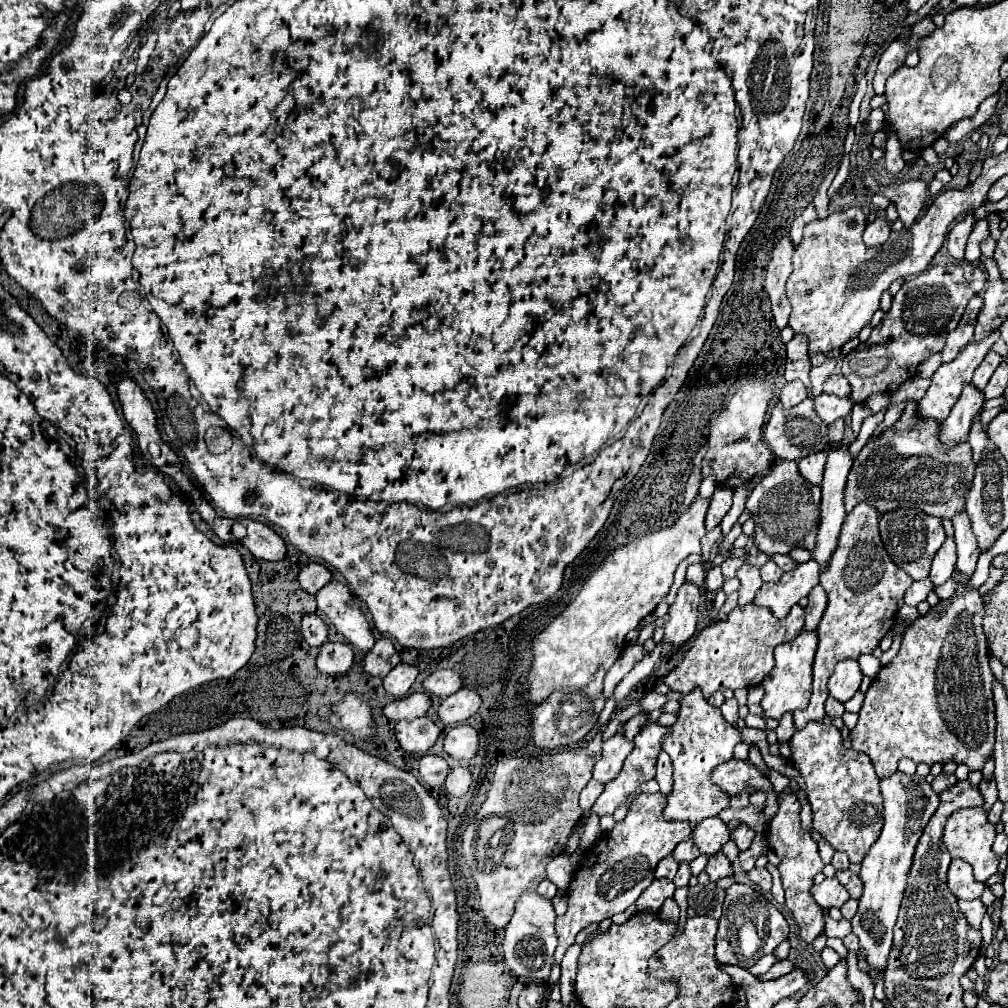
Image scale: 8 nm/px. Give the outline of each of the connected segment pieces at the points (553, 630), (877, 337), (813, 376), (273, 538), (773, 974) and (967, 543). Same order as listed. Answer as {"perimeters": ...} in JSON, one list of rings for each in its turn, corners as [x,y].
{"perimeters":[[[[696,499],[690,505],[690,509],[684,511],[672,527],[664,527],[660,531],[648,533],[644,537],[634,539],[632,543],[626,543],[614,549],[584,579],[578,597],[572,603],[568,603],[568,607],[532,639],[532,663],[526,675],[526,683],[528,683],[526,695],[534,705],[540,705],[554,691],[568,689],[568,687],[584,687],[586,683],[592,681],[594,673],[600,667],[604,667],[606,671],[612,667],[612,663],[620,657],[620,653],[626,647],[624,639],[628,631],[632,631],[646,615],[650,615],[656,609],[656,605],[664,599],[664,595],[668,593],[678,563],[690,553],[700,553],[700,539],[706,533],[704,515],[708,509],[708,501],[710,499]]],[[[968,261],[936,265],[926,273],[908,277],[894,295],[892,309],[884,315],[880,325],[874,327],[870,339],[846,353],[840,361],[840,371],[852,387],[852,401],[862,403],[872,393],[892,393],[910,379],[920,361],[944,347],[944,335],[958,325],[970,297],[984,289],[982,281],[982,271]]],[[[824,361],[818,367],[810,369],[810,381],[812,381],[812,395],[820,395],[822,393],[822,383],[832,375],[836,367],[836,361]]],[[[250,521],[246,527],[246,537],[242,545],[256,557],[264,561],[280,561],[286,555],[286,545],[280,535],[276,535],[268,525],[260,521]]],[[[782,959],[782,961],[778,961],[778,963],[774,963],[772,967],[770,967],[770,971],[768,973],[764,973],[764,975],[760,975],[760,979],[778,979],[778,977],[782,977],[782,975],[786,975],[786,973],[790,973],[792,971],[792,967],[794,967],[794,963],[790,961],[790,959]]],[[[962,511],[952,519],[952,523],[954,523],[954,531],[956,531],[954,541],[956,541],[956,547],[958,547],[956,571],[964,573],[964,575],[972,575],[974,569],[976,569],[978,553],[976,553],[976,537],[972,537],[968,515]]]]}

